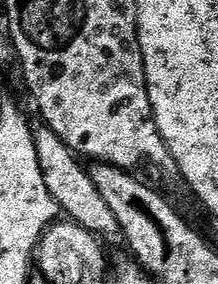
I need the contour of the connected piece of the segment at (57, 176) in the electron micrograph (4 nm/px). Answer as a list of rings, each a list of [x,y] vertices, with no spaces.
[[[36,126],[33,133],[42,177],[45,178],[46,188],[49,189],[50,196],[53,197],[56,206],[62,212],[64,210],[72,222],[81,224],[87,231],[91,231],[102,238],[120,238],[122,231],[117,223],[117,217],[111,212],[105,197],[102,197],[101,193],[98,192],[96,185],[93,184],[90,172],[80,161],[80,158],[69,150],[68,146],[47,126]]]

